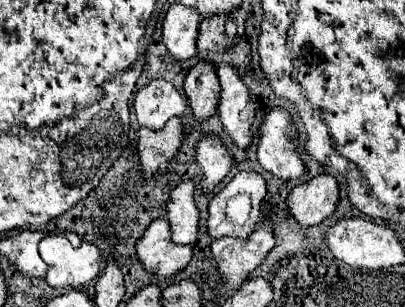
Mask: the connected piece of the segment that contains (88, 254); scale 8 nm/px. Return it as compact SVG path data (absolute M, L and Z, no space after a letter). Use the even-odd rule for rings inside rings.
M45 236L39 242L39 254L49 264L45 280L51 288L79 288L79 286L85 286L87 282L91 282L99 274L101 252L95 244L83 242L79 248L73 248L69 244L69 240L63 236Z

